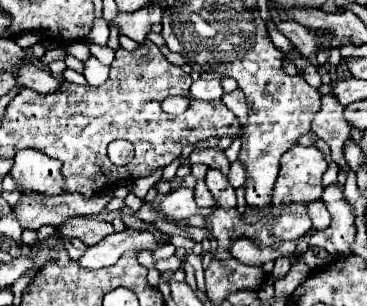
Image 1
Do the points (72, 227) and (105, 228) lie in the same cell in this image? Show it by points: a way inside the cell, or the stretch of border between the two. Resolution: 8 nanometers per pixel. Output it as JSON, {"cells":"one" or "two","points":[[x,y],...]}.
{"cells":"one","points":[[88,226]]}

